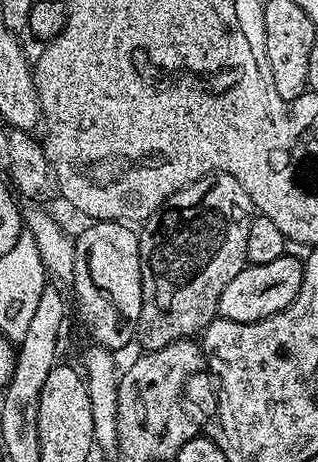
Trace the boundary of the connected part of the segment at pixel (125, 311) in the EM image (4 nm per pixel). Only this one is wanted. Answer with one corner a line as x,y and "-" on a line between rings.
92,221
87,224
89,227
85,229
81,235
75,236
76,252
74,253
74,273
72,274
72,281
70,290
76,294
76,307
80,310
80,319
84,322
86,330
92,334
91,342
93,344
106,347
109,349
117,349
116,347
124,347
128,342
133,342
136,326
140,320
142,313
142,269
140,268
140,236
127,223
110,223
107,221

